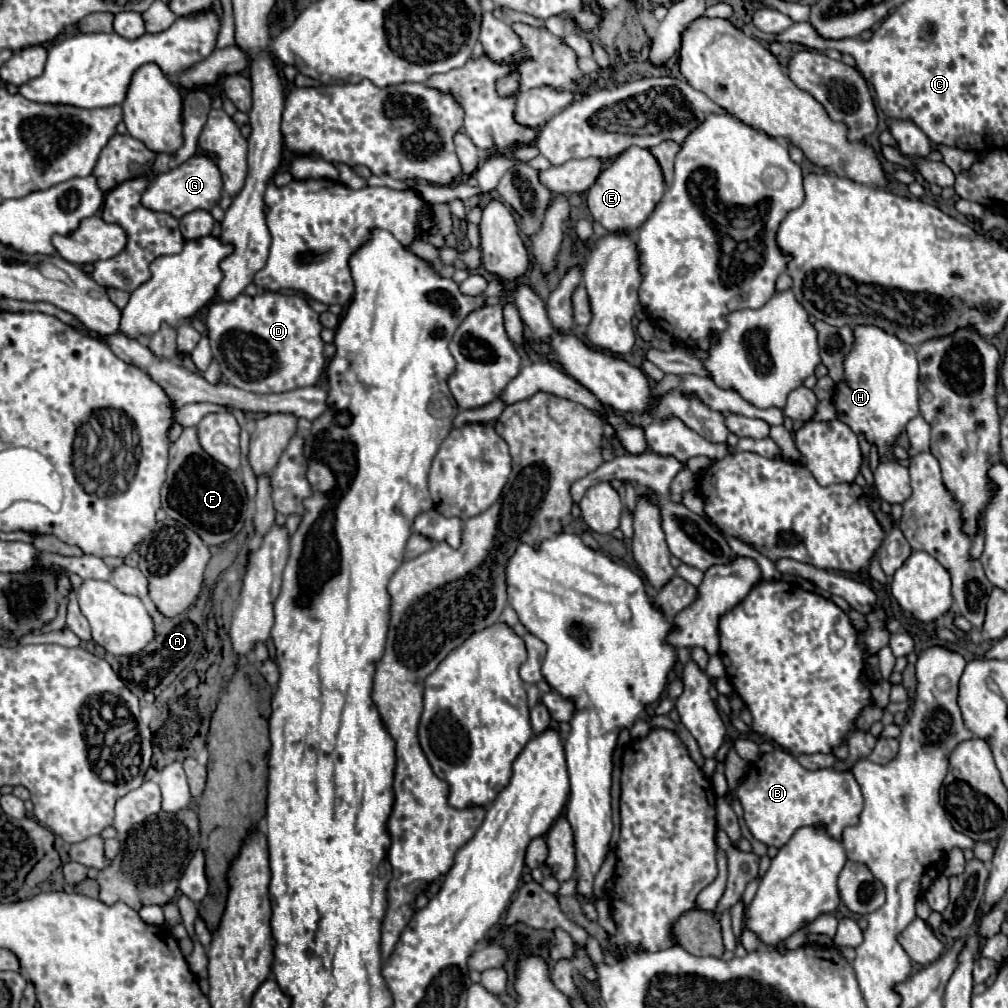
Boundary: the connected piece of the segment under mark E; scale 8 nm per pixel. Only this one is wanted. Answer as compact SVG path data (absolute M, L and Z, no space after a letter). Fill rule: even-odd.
M631 146L599 174L597 182L587 192L587 206L591 216L603 228L607 228L607 232L631 234L651 216L655 206L661 202L663 192L665 180L655 156L651 156L651 152L645 148Z

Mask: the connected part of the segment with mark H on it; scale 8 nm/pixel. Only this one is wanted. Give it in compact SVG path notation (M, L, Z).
M855 326L853 346L843 360L843 380L835 386L837 418L855 434L865 434L867 442L877 446L879 464L873 472L879 496L889 504L903 504L911 496L909 470L893 454L893 446L907 422L919 414L917 404L917 356L915 348L877 326Z

